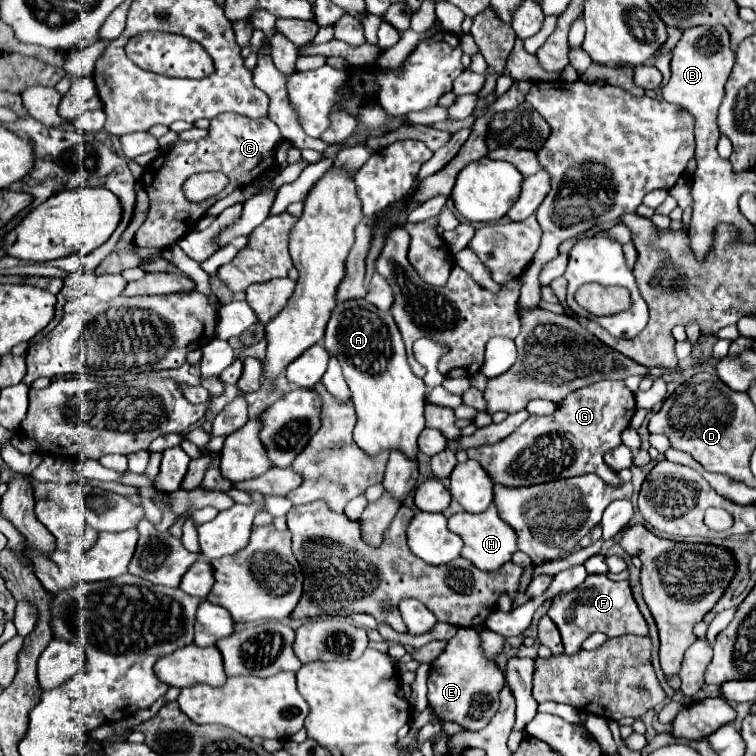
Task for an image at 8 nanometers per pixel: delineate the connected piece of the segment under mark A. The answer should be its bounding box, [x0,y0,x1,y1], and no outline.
[324,299,426,461]

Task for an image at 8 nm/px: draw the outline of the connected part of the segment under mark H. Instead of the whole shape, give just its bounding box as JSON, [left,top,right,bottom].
[448,505,516,571]

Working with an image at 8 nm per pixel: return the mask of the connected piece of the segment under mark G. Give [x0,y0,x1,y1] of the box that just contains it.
[466,381,636,487]

